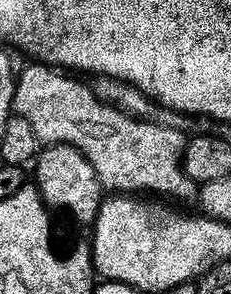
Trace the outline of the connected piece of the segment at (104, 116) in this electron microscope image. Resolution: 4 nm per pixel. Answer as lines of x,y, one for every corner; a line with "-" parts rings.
29,63
16,80
16,116
31,123
42,146
70,145
79,150
95,169
102,190
113,195
152,195
173,203
198,196
199,185
184,170
186,134
127,115
100,101
96,92
81,82
84,80
47,65

